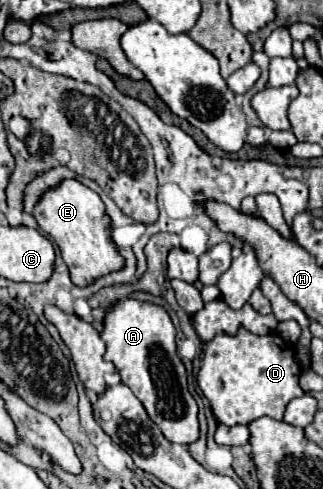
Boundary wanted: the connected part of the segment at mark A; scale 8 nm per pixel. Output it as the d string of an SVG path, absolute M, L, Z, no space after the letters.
M125 298L107 312L101 338L107 344L105 360L115 364L121 382L143 402L163 436L175 444L193 444L199 438L199 408L187 388L187 372L177 356L175 326L169 314L161 306Z

